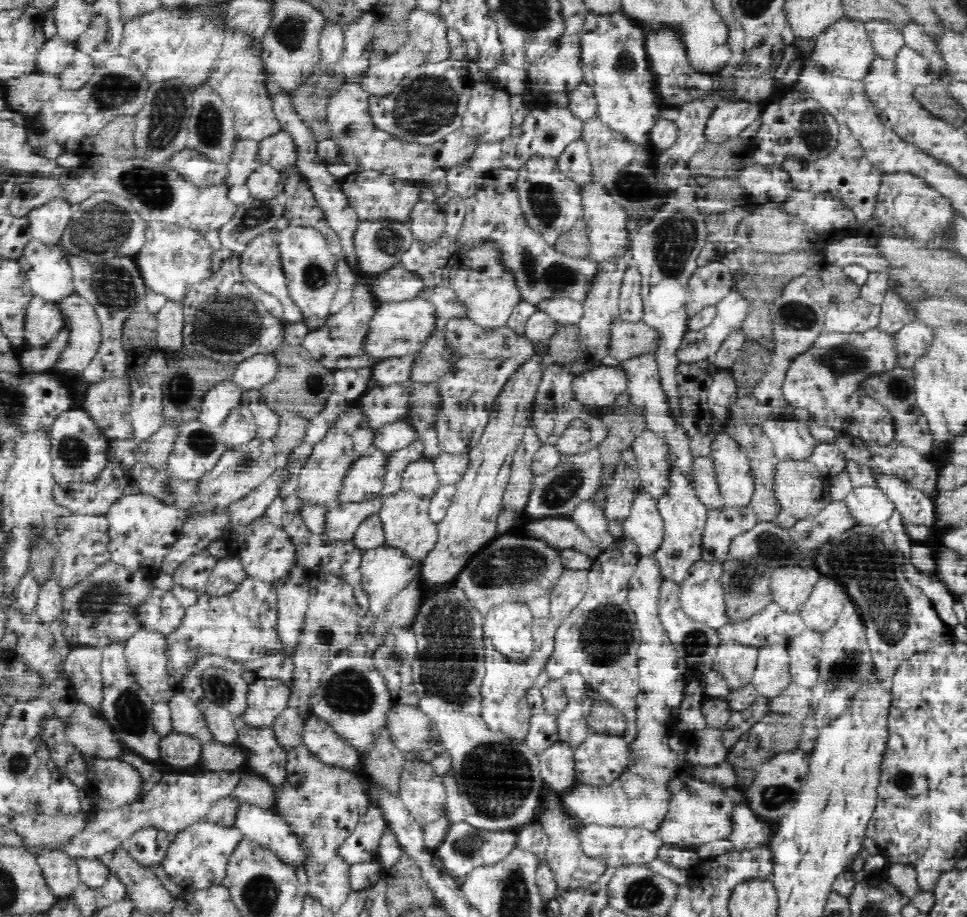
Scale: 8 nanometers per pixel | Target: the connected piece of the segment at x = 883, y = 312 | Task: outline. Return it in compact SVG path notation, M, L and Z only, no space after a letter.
M888 293L883 304L879 307L879 312L880 319L873 330L890 336L898 332L910 320L915 320L915 314L911 308L899 300L894 293Z

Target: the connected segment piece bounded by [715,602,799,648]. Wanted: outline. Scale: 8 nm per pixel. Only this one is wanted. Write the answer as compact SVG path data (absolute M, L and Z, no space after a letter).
M774 602L762 612L745 621L728 622L715 629L720 642L738 643L748 647L765 647L772 643L783 644L780 638L794 638L794 618L799 613L786 614Z

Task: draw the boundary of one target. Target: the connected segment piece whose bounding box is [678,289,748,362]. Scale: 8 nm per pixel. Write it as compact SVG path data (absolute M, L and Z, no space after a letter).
M736 290L717 301L716 314L712 323L699 332L688 331L683 337L678 357L681 362L698 362L712 358L721 348L724 340L741 329L748 312L748 304Z

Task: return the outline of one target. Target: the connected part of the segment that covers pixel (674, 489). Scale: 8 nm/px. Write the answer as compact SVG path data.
M671 444L669 448L669 469L667 481L660 496L655 498L657 511L663 520L663 535L660 546L651 554L659 564L659 571L663 579L674 580L680 584L687 574L688 567L700 559L700 537L707 517L707 508L701 503L695 488L680 467L678 457Z

